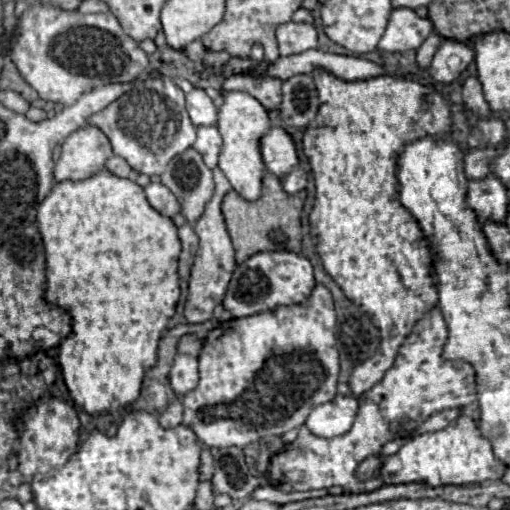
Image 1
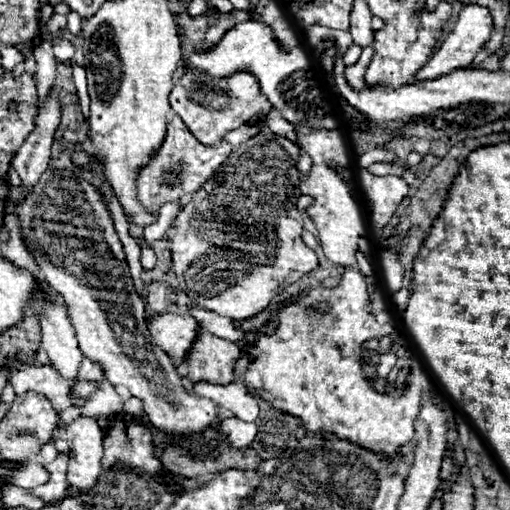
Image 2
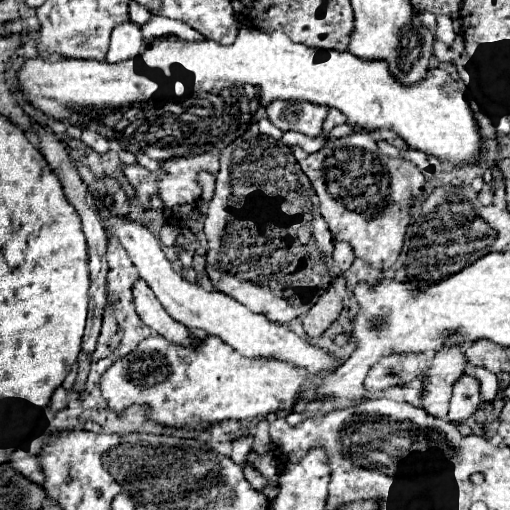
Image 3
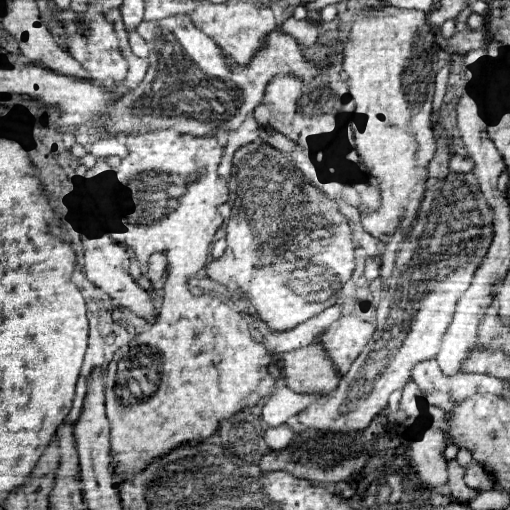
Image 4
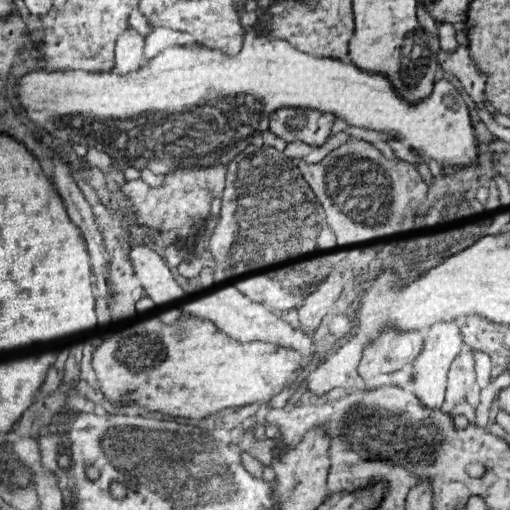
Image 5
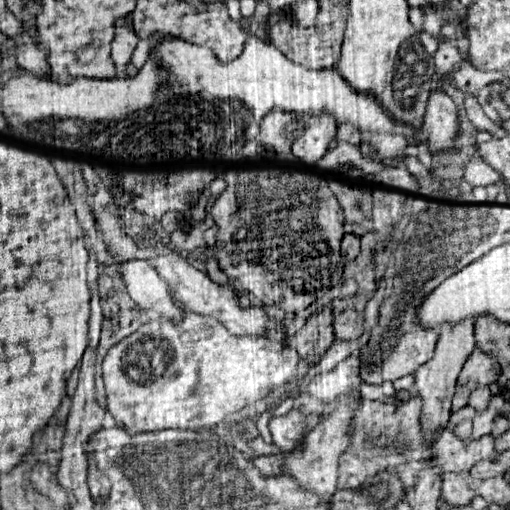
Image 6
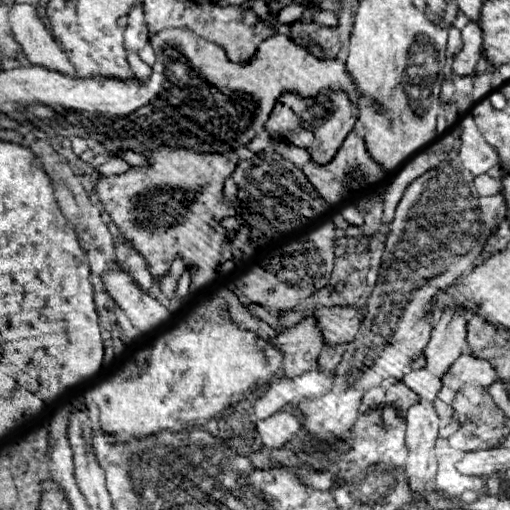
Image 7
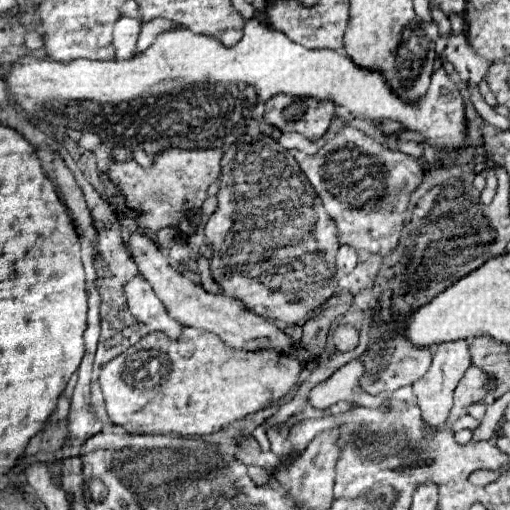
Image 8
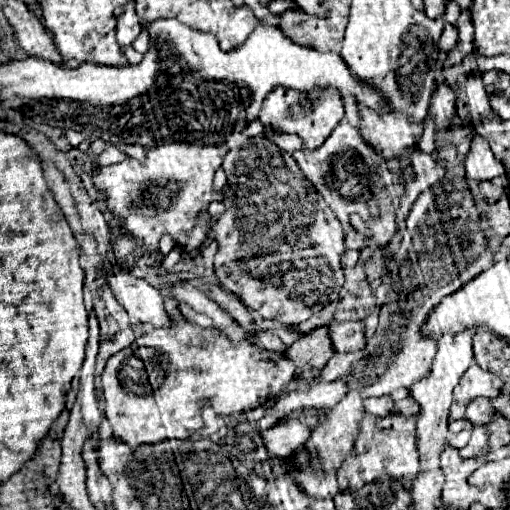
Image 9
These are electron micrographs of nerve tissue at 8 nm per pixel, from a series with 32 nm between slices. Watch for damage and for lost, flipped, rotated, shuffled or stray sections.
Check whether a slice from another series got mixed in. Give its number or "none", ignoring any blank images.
1

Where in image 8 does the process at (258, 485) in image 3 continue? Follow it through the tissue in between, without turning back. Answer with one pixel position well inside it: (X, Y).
(262, 478)

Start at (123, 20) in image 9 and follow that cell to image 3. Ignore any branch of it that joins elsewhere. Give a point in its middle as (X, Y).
(126, 40)

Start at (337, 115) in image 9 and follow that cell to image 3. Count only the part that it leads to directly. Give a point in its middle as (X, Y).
(306, 118)

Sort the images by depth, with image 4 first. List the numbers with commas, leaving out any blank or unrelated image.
4, 2, 7, 9, 6, 8, 5, 3

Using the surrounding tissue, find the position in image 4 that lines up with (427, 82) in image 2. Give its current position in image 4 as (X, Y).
(66, 74)

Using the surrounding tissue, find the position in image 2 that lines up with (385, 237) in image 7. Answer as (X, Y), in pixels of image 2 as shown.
(124, 245)

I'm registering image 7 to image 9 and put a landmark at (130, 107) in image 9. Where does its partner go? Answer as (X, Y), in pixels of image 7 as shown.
(137, 117)

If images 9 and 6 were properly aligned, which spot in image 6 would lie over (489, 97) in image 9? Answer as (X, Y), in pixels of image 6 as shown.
(486, 110)

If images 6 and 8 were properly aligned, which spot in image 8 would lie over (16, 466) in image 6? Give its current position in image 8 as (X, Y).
(15, 470)

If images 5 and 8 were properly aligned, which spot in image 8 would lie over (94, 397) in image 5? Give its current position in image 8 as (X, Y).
(101, 417)

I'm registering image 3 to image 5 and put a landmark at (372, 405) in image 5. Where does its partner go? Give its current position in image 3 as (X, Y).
(376, 417)

